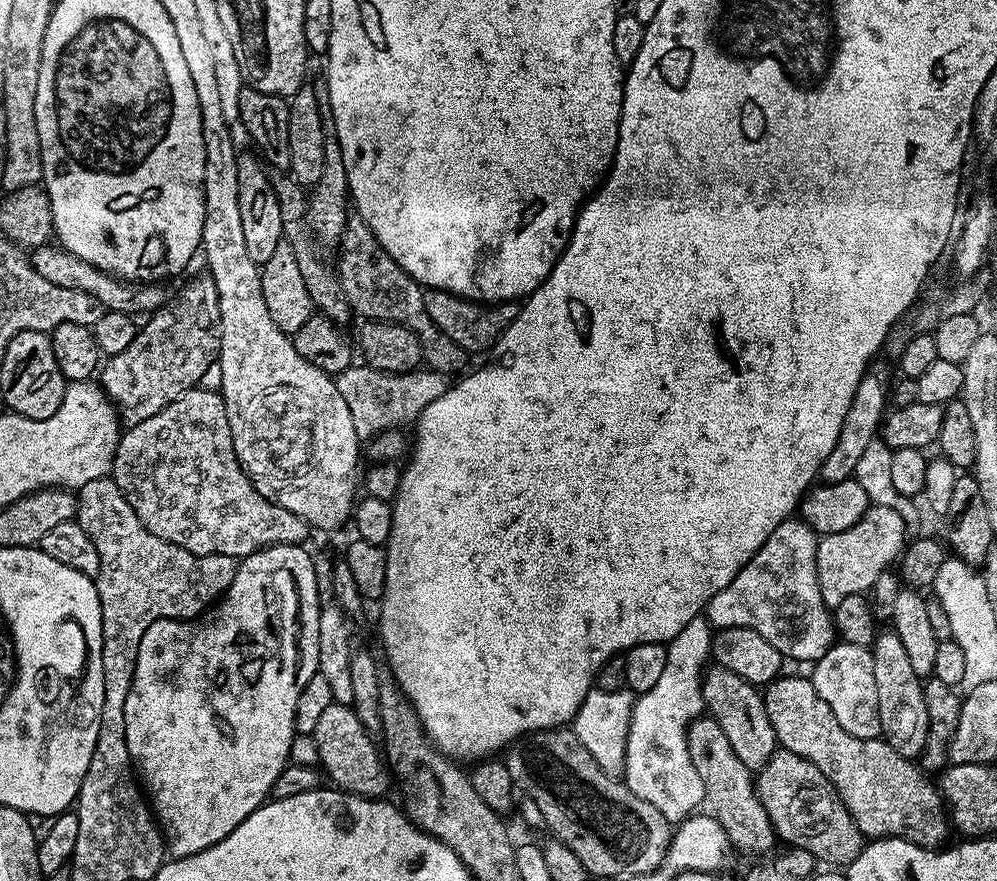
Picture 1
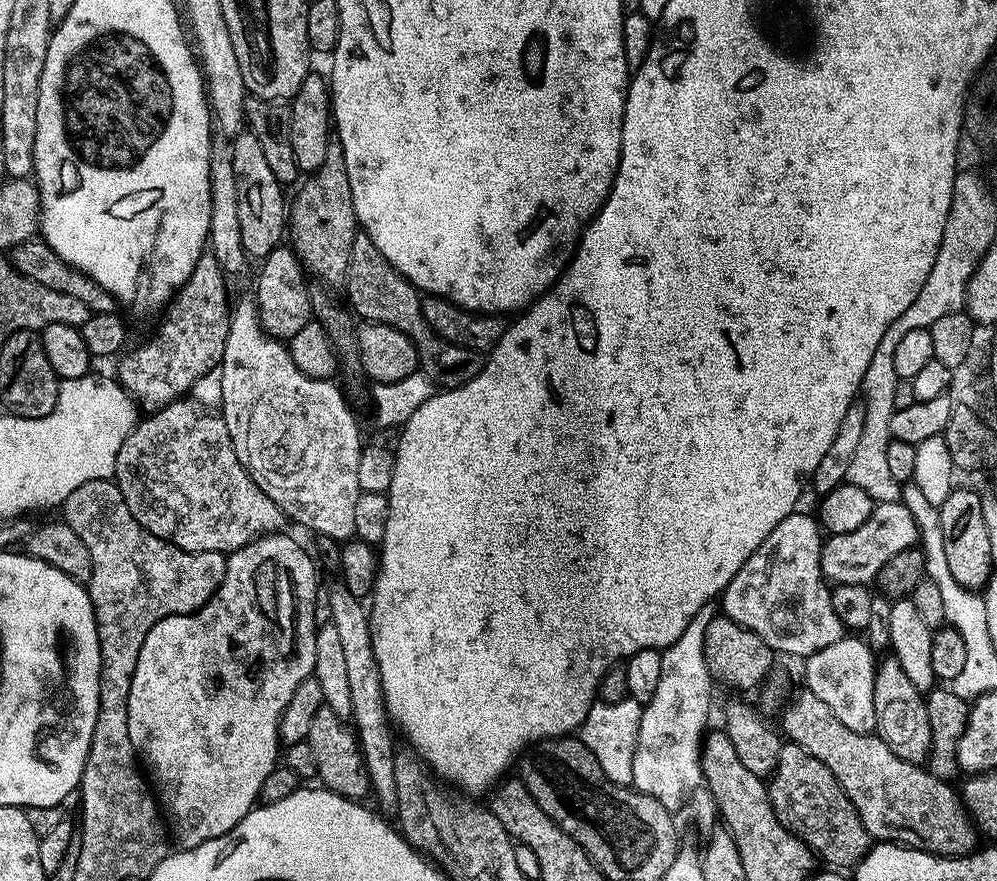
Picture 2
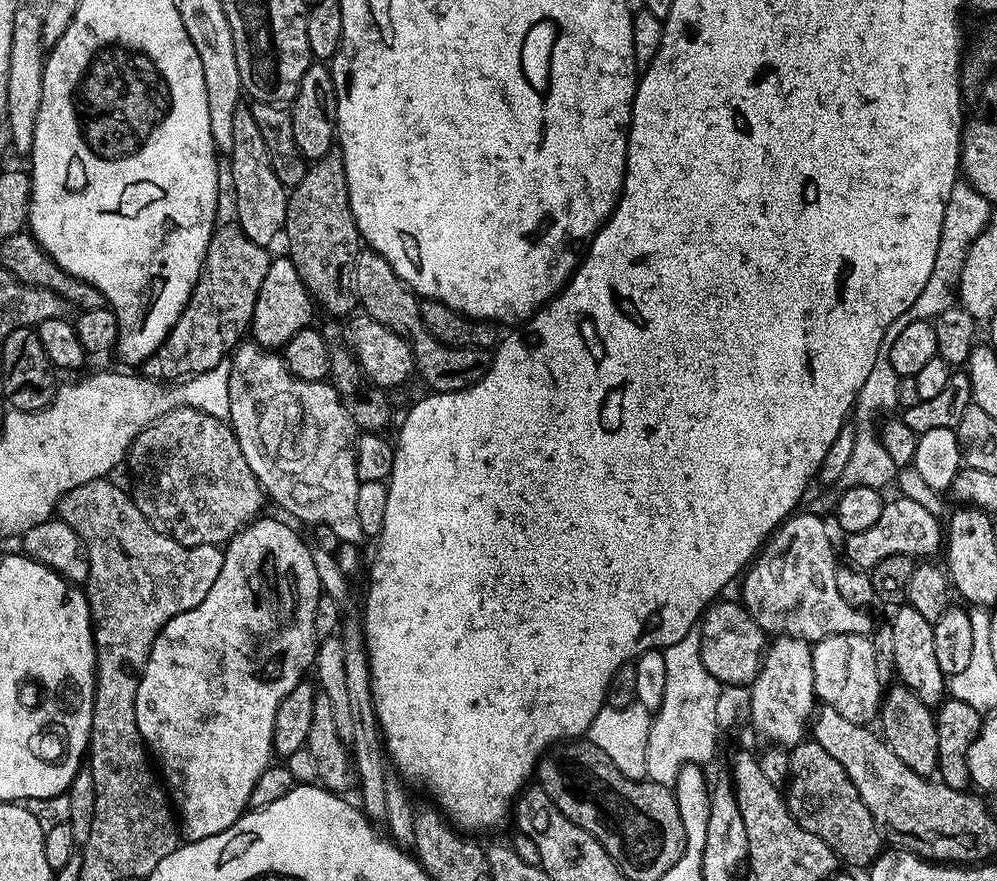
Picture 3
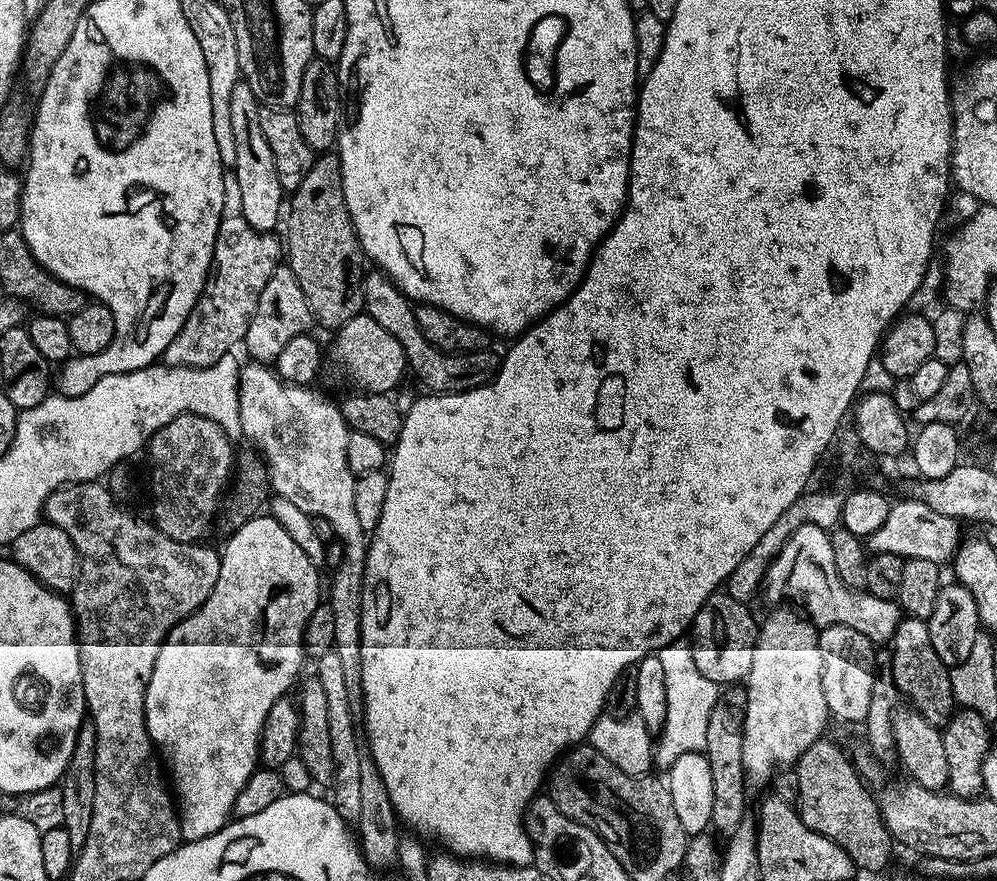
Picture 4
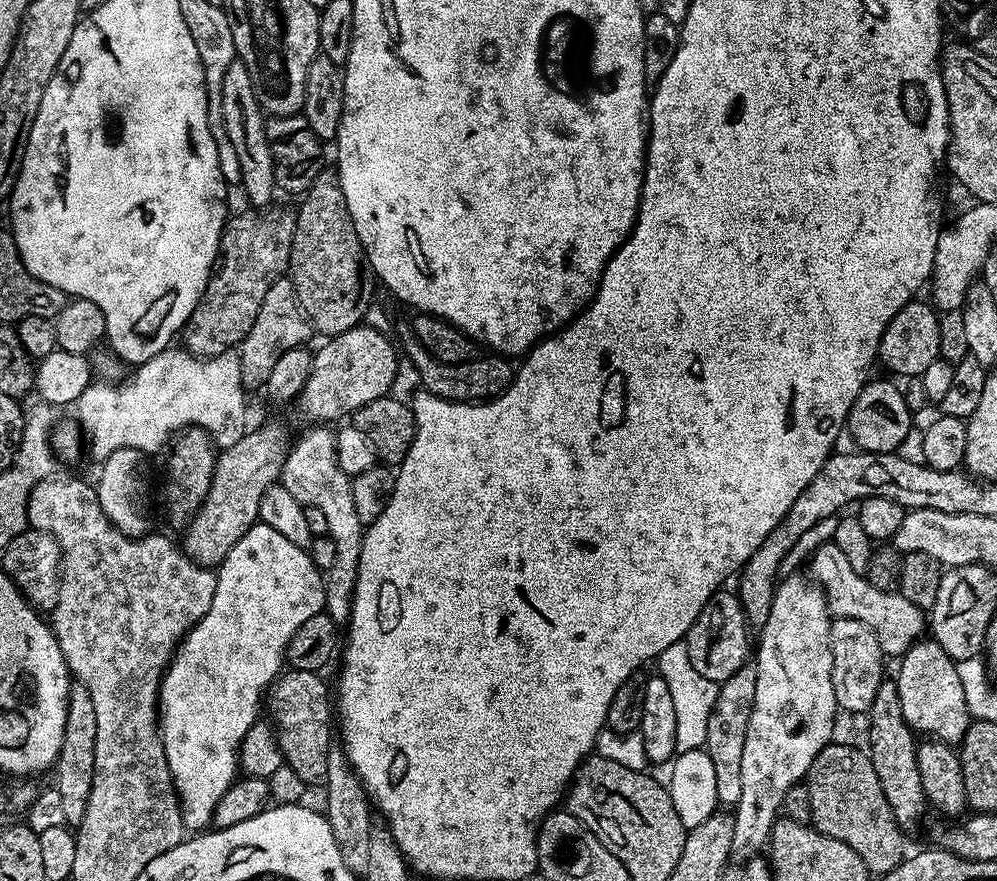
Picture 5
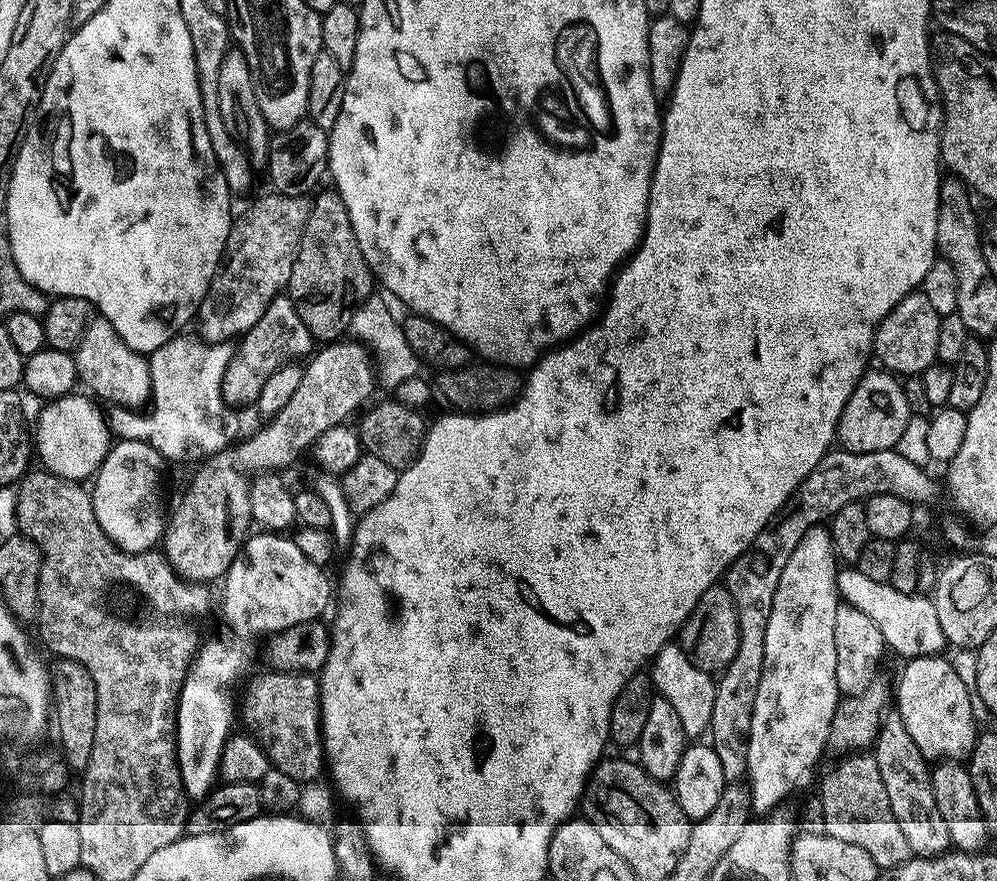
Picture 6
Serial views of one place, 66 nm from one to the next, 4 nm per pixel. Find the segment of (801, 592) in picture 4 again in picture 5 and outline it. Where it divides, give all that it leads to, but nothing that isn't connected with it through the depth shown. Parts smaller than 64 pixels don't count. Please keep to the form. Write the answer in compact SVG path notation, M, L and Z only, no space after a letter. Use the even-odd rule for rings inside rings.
M834 542L827 543L813 554L810 576L824 589L829 613L836 618L866 622L866 626L870 626L878 638L878 646L884 651L885 657L903 656L910 645L925 635L925 613L911 604L899 590L888 591L872 585L866 575L852 569L850 562L846 562L846 554L842 554Z

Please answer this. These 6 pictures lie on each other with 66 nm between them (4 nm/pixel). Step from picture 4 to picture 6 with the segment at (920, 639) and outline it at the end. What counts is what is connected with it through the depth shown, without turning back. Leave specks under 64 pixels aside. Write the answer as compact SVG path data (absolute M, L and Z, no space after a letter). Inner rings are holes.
M943 655L914 656L907 661L908 664L900 672L900 681L894 688L894 710L902 718L902 726L906 726L907 733L914 740L924 759L929 762L960 762L972 755L972 747L976 744L978 729L976 729L976 716L972 713L974 696L970 686L962 682L958 674L957 665L944 660Z

